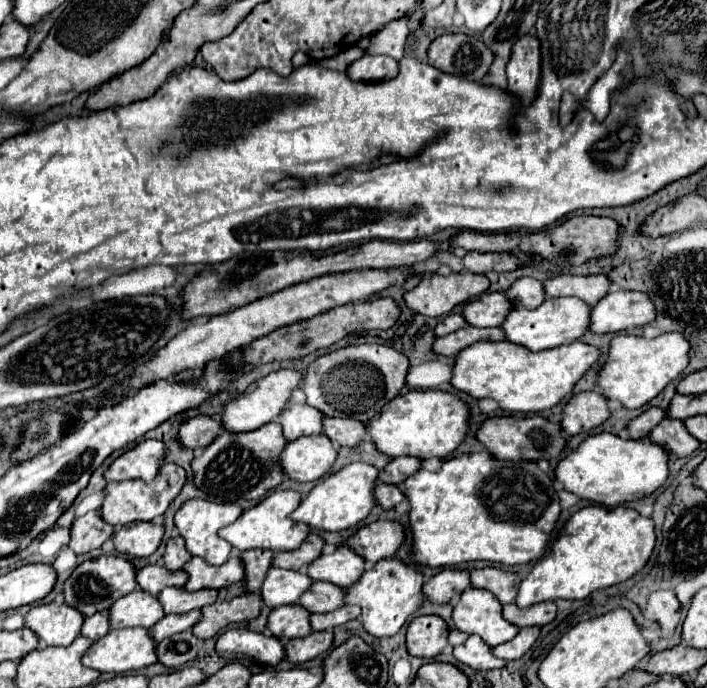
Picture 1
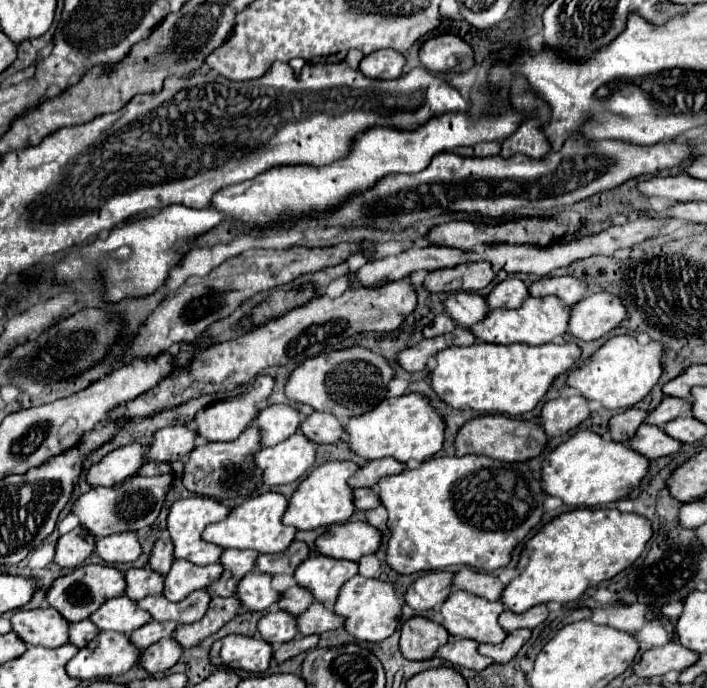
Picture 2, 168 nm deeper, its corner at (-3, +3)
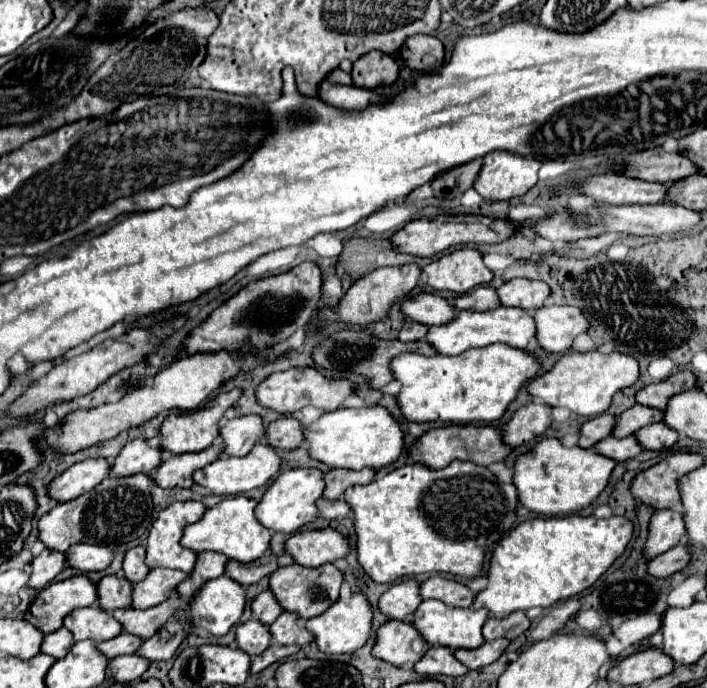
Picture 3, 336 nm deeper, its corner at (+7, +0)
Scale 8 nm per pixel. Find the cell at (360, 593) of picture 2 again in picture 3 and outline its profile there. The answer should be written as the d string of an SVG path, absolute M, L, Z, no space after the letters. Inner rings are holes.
M352 594L350 600L346 600L346 602L338 600L336 604L332 604L332 608L328 608L328 612L324 612L312 620L306 620L304 626L306 626L306 630L310 630L314 634L314 642L320 652L348 654L348 652L362 648L366 644L366 640L370 638L372 608L364 594Z

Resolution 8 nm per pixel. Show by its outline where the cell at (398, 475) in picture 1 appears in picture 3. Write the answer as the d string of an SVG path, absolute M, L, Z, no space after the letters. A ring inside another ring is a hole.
M362 468L362 470L348 469L331 469L328 474L324 474L324 498L328 500L336 500L344 494L346 488L354 486L354 484L370 484L374 478L374 470L372 468Z

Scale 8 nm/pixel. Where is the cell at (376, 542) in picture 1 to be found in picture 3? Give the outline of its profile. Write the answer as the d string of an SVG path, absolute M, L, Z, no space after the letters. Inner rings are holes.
M332 528L296 532L286 540L284 548L296 564L306 568L340 560L350 550L348 538Z

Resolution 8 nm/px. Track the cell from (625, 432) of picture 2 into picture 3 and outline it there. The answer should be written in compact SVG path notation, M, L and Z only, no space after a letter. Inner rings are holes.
M600 414L600 416L594 416L594 418L586 420L580 426L578 446L580 448L592 448L596 442L600 442L606 436L610 436L612 428L614 428L614 420L616 418L610 416L610 414Z

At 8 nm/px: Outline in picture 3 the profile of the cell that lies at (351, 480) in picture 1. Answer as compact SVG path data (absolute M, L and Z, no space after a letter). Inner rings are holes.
M292 468L280 472L256 506L256 520L270 532L294 534L316 518L316 500L322 496L324 478L318 468Z

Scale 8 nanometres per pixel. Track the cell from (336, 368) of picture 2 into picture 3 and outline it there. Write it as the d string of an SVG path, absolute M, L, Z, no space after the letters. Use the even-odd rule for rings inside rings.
M292 368L286 372L270 374L266 380L262 380L256 388L256 400L260 406L276 410L280 414L292 414L304 406L314 406L330 412L336 410L342 404L342 400L352 392L354 390L348 380L328 380L316 368Z

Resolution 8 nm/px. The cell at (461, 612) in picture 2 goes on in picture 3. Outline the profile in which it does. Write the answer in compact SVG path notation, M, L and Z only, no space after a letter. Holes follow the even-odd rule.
M424 600L414 616L412 616L412 626L422 634L428 646L448 646L452 650L456 648L478 648L484 644L482 638L482 626L488 618L488 612L474 610L474 608L448 608L446 604L440 604L440 600Z

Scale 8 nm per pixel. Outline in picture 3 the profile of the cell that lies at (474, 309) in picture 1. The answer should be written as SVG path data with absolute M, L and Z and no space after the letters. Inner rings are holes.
M426 292L408 296L406 300L402 300L400 310L408 320L416 320L426 326L446 324L454 316L454 308L444 298L436 294L426 294Z

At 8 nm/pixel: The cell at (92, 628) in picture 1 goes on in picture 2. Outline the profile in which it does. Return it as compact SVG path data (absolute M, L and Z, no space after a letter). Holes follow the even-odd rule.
M82 619L70 625L70 643L84 647L98 635L98 627L90 619Z

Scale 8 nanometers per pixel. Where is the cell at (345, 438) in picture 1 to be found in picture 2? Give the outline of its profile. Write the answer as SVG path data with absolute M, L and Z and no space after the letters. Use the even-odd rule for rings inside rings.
M314 411L310 417L306 417L300 429L306 437L310 437L310 441L316 443L336 443L344 435L344 425L330 413L320 411Z

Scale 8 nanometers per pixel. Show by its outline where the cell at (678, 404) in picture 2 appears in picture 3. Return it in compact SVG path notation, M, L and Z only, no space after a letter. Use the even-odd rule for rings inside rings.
M634 404L632 408L628 408L626 412L622 412L622 414L616 418L612 436L614 436L614 438L626 438L626 436L634 434L638 428L650 426L650 424L654 424L654 422L662 422L660 416L662 416L662 410Z

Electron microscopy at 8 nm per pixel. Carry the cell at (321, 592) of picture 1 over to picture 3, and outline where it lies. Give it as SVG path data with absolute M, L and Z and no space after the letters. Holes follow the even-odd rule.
M260 592L254 600L252 600L252 604L250 604L250 608L252 608L252 614L254 614L254 618L256 620L260 620L262 624L272 624L272 620L276 620L282 612L280 612L280 606L276 604L276 598L272 596L272 592Z

